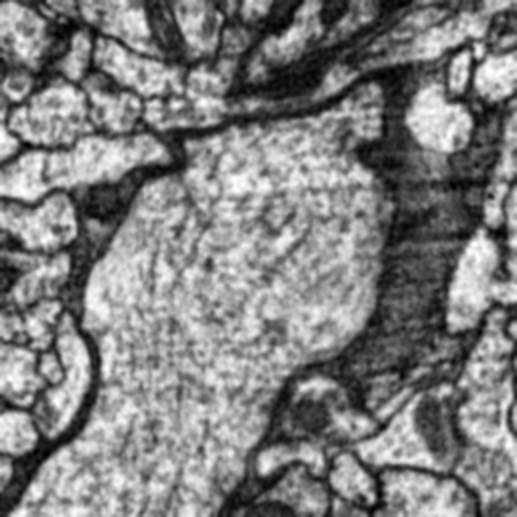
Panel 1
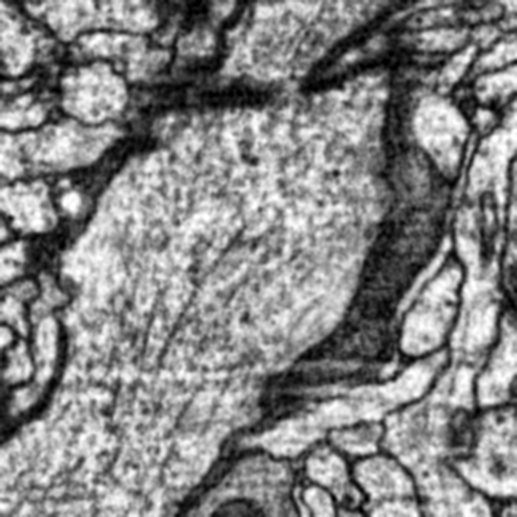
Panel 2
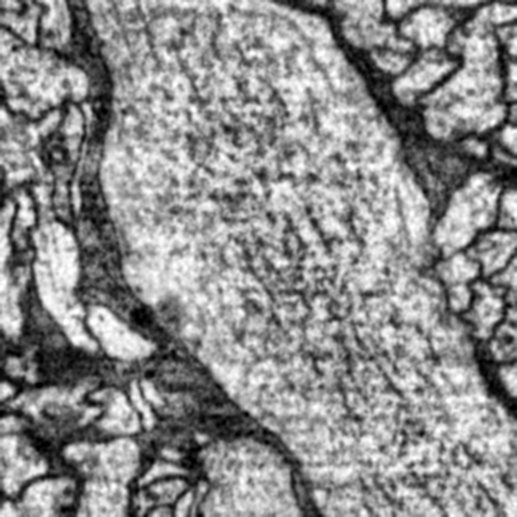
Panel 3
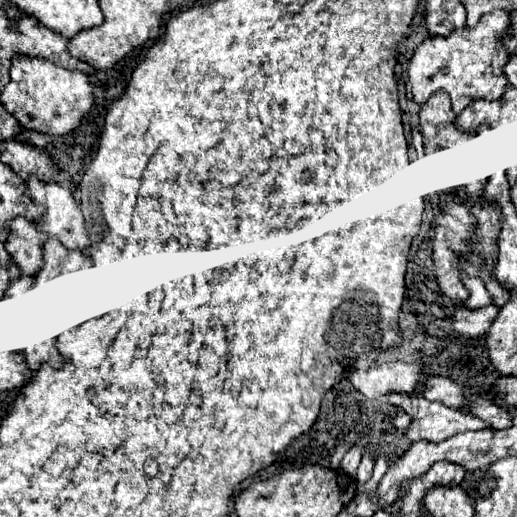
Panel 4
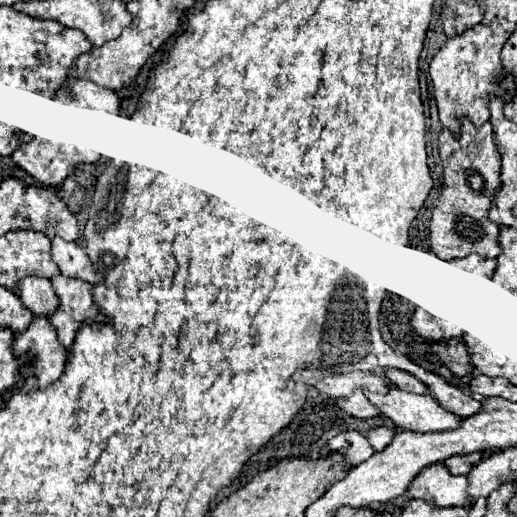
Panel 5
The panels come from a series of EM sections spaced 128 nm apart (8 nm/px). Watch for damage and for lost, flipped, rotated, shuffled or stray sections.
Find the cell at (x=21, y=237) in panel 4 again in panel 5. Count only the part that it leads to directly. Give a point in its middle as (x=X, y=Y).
(x=36, y=293)

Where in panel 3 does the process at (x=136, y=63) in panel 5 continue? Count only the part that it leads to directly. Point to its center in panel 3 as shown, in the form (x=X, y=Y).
(x=355, y=1)

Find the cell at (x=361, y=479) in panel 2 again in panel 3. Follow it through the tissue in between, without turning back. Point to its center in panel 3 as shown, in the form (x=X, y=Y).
(x=107, y=469)

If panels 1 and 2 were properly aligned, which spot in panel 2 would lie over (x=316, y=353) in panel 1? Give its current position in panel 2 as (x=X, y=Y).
(x=279, y=344)

